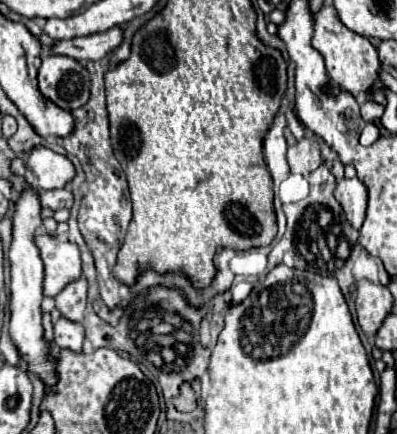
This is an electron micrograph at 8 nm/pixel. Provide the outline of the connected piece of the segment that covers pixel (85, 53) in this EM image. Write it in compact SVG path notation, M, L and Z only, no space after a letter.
M118 26L96 32L90 36L82 38L72 38L72 40L58 40L52 44L54 54L64 54L74 60L100 60L108 52L112 52L116 46L122 42L122 30Z

